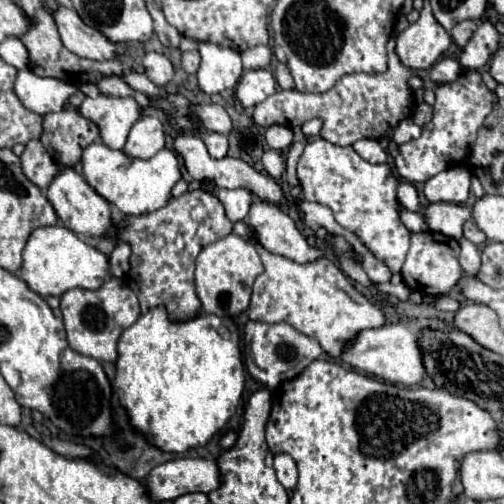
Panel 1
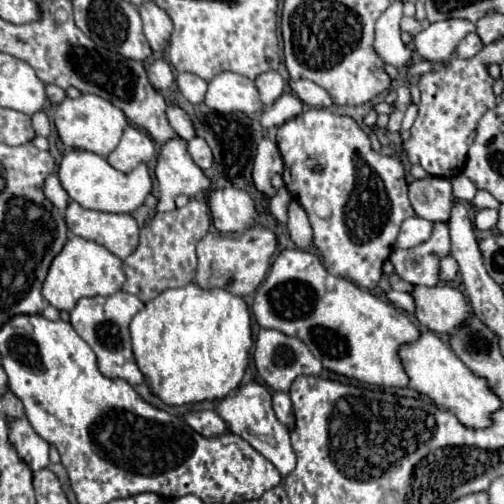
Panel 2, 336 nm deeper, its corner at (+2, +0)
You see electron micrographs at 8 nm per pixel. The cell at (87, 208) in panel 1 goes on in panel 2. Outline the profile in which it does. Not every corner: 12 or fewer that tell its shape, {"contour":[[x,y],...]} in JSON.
{"contour":[[70,201],[70,233],[120,259],[134,253],[132,215],[90,211]]}

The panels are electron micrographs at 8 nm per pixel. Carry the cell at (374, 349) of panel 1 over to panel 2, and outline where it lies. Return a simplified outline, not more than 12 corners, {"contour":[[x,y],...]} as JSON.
{"contour":[[436,333],[398,355],[408,387],[472,429],[502,407]]}

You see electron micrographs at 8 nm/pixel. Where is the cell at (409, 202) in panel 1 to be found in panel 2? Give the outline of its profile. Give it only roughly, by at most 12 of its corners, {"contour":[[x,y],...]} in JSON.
{"contour":[[448,225],[412,249],[394,249],[396,275],[412,285],[436,285],[438,263],[450,253]]}

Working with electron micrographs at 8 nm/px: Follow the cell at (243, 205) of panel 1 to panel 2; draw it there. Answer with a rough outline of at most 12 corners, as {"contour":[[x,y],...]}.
{"contour":[[184,139],[162,145],[154,173],[160,213],[176,195],[210,193],[212,181],[192,161]]}

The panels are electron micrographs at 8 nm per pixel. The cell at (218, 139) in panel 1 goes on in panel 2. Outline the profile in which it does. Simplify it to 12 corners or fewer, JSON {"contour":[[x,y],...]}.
{"contour":[[202,137],[188,141],[188,153],[200,169],[212,165],[212,151]]}

